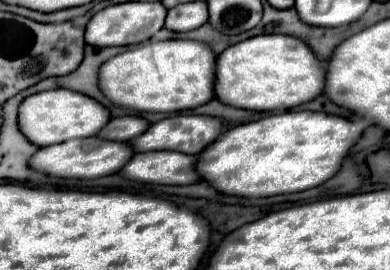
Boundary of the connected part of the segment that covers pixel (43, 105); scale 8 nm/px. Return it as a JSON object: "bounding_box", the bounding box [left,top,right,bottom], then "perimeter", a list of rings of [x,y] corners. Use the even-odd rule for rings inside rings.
{"bounding_box":[20,89,110,147],"perimeter":[[[72,89],[42,91],[42,93],[26,97],[20,103],[20,129],[38,147],[56,145],[56,143],[62,143],[68,139],[98,135],[100,129],[104,129],[104,125],[108,121],[110,121],[110,111],[100,101],[96,101],[94,97],[88,97],[84,93],[72,91]]]}

